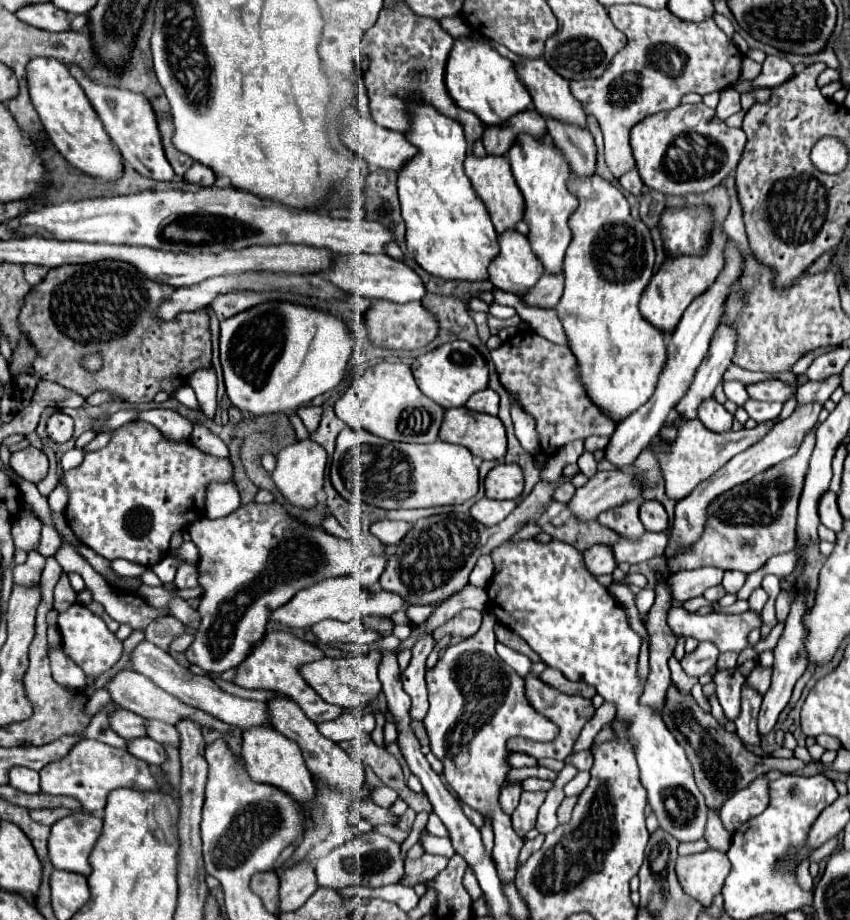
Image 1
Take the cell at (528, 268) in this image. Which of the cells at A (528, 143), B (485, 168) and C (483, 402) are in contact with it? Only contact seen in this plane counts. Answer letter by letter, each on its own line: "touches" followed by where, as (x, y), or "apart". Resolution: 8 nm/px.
A: touches (534, 255)
B: touches (506, 229)
C: apart

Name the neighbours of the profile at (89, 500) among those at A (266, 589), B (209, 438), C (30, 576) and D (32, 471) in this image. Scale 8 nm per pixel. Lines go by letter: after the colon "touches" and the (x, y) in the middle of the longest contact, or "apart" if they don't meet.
A: touches (196, 520)
B: touches (206, 452)
C: apart
D: apart

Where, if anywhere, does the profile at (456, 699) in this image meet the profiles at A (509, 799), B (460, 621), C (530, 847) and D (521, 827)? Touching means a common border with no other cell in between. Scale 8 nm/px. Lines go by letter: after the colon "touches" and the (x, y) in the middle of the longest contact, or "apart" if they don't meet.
A: touches (499, 804)
B: touches (460, 639)
C: touches (518, 853)
D: touches (513, 828)

